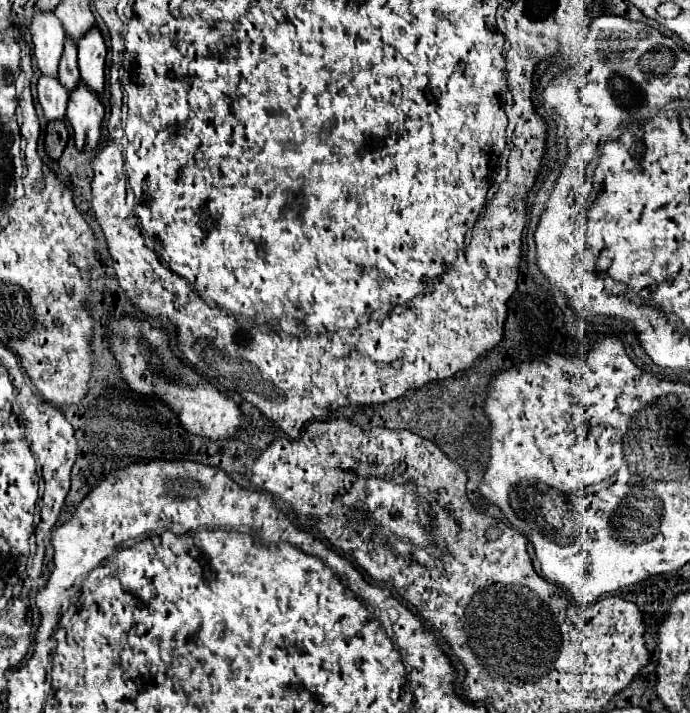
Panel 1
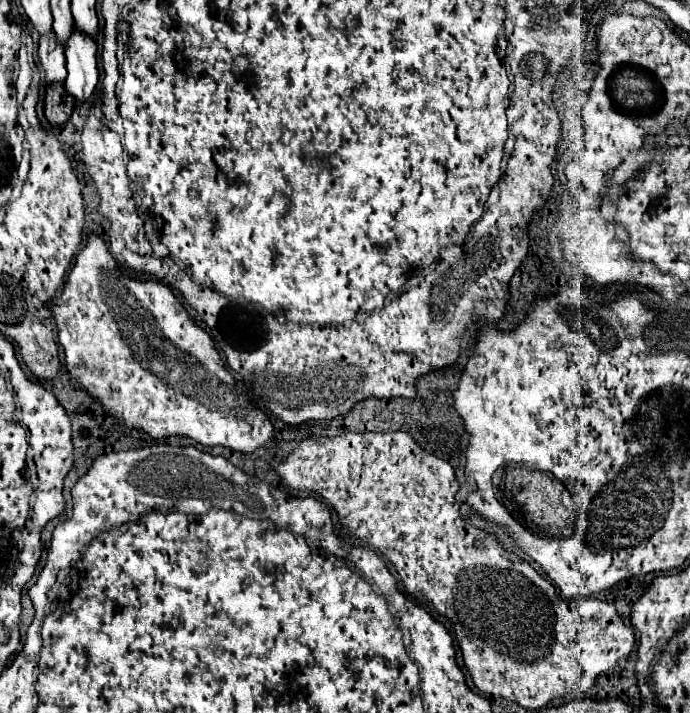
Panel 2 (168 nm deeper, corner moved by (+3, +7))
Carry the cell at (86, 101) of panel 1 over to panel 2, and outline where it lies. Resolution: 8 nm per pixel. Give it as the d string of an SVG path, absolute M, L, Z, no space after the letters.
M75 29L73 37L69 39L69 45L65 47L69 71L65 79L65 89L69 91L69 95L73 95L75 101L87 101L95 91L95 85L99 81L95 51L97 51L95 41L89 39L87 35L81 35Z

